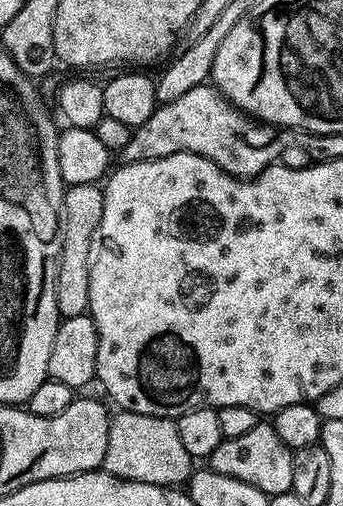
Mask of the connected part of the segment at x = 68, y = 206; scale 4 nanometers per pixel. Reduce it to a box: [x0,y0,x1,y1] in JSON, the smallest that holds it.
[55,183,104,319]

